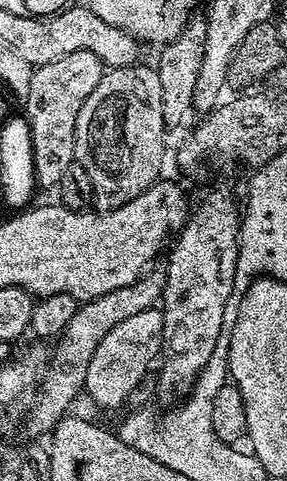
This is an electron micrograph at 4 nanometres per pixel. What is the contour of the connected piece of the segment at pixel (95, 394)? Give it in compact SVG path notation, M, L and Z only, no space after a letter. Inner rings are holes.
M158 307L140 311L140 315L124 319L124 323L116 323L116 327L112 327L112 331L104 335L100 347L96 347L92 363L88 365L85 396L90 396L96 404L103 405L106 409L124 404L145 379L150 364L159 360L164 349L163 335L164 319L161 308Z

